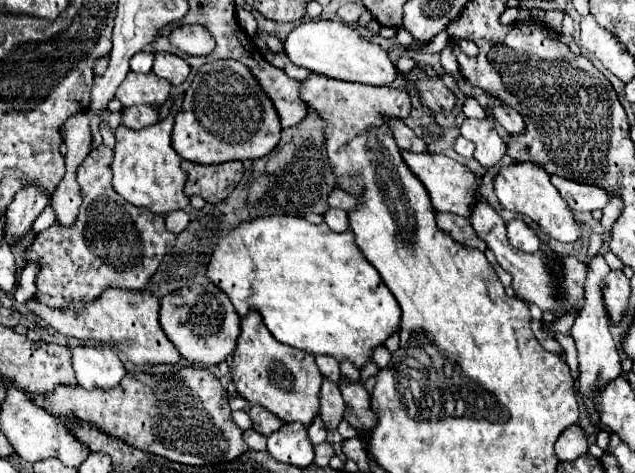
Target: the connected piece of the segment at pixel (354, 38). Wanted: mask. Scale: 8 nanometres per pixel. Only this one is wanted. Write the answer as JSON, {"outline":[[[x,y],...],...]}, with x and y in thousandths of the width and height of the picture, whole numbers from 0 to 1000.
{"outline":[[[506,38],[483,42],[452,72],[452,80],[446,85],[446,101],[461,135],[483,144],[496,156],[509,156],[543,173],[606,182],[619,173],[625,161],[625,144],[613,127],[609,110],[600,106],[594,93],[575,85],[559,59],[540,47],[506,42]]]}

